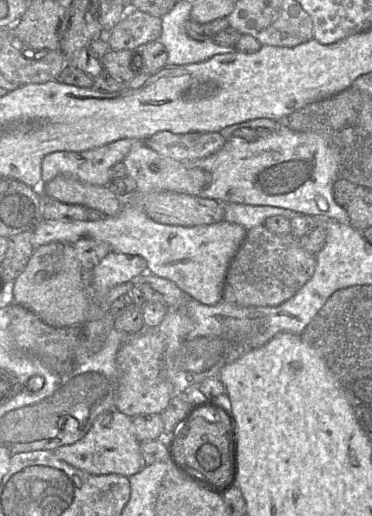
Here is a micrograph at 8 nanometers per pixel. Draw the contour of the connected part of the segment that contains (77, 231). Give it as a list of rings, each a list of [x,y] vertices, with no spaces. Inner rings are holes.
[[[124,204],[117,215],[106,216],[99,221],[41,221],[33,230],[34,248],[56,241],[73,243],[80,238],[92,238],[108,243],[112,251],[138,255],[147,262],[148,272],[173,281],[191,298],[205,305],[215,305],[222,300],[223,287],[229,264],[245,239],[247,230],[236,223],[220,221],[209,225],[179,226],[162,224],[152,220],[137,206]]]

